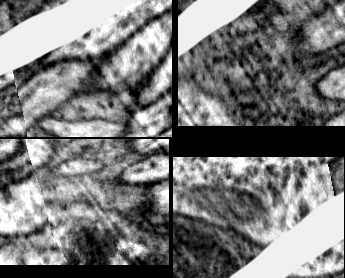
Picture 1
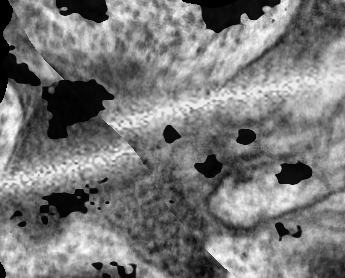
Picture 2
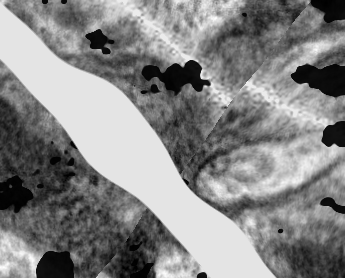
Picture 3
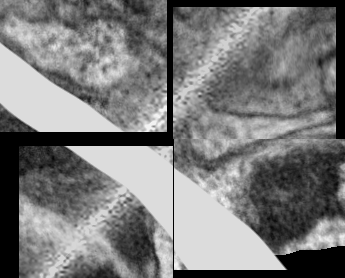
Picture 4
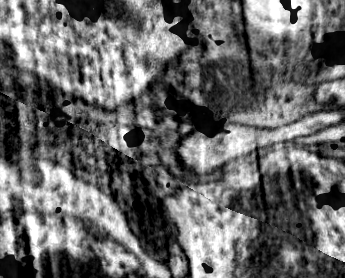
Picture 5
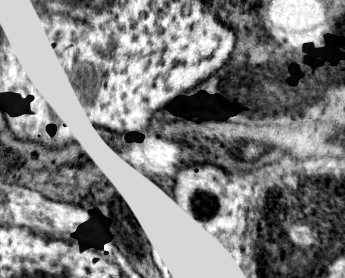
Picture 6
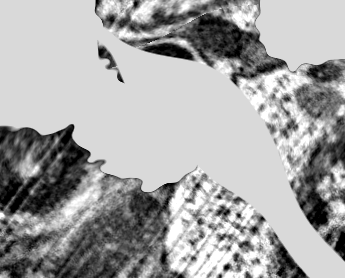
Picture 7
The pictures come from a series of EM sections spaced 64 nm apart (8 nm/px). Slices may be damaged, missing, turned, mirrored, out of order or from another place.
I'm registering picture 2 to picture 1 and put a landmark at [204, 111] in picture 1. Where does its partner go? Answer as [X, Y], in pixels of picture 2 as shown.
[103, 255]

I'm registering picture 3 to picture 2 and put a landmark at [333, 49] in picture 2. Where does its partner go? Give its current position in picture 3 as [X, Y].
[319, 21]

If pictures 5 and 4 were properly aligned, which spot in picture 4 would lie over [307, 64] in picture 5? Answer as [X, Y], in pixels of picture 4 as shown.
[305, 33]

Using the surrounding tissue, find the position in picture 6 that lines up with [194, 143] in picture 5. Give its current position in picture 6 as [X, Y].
[226, 144]

